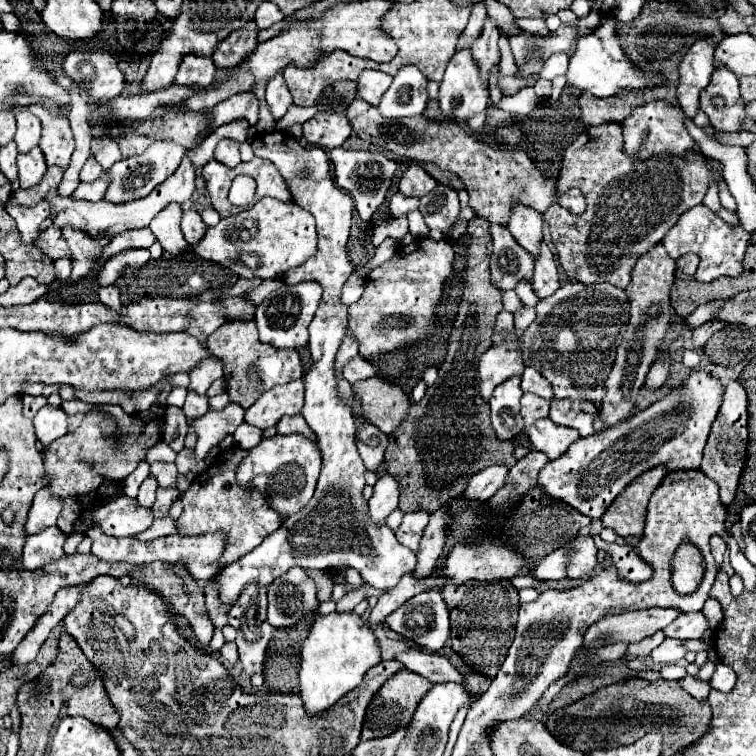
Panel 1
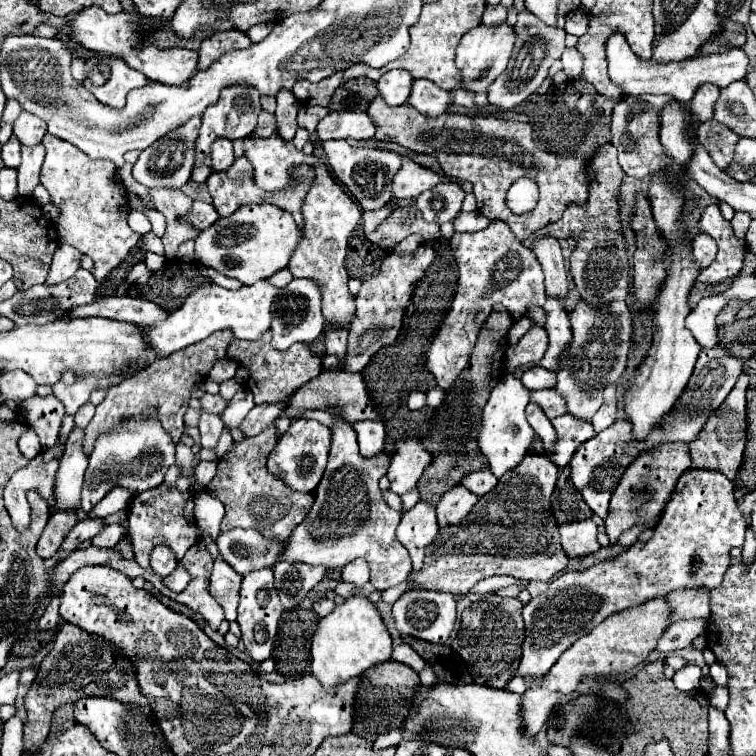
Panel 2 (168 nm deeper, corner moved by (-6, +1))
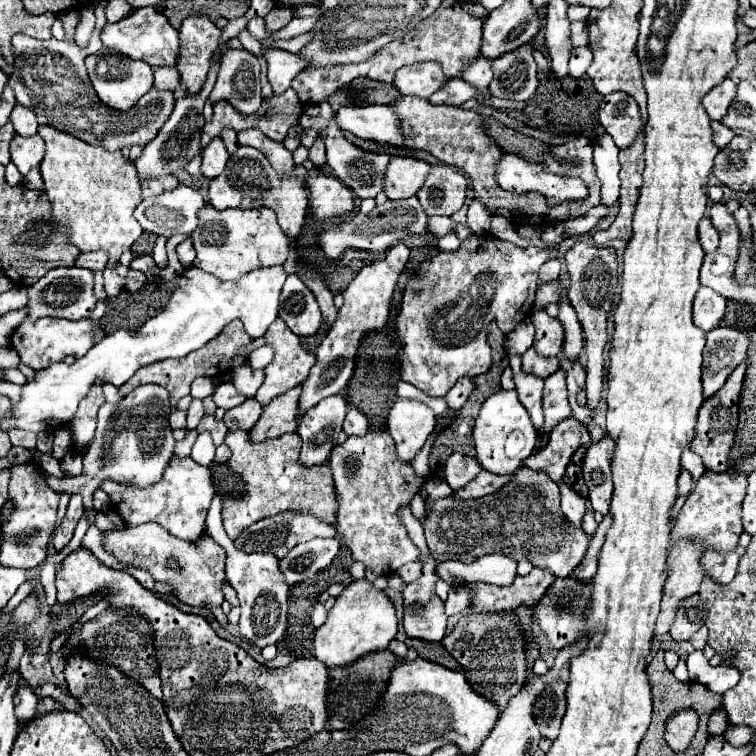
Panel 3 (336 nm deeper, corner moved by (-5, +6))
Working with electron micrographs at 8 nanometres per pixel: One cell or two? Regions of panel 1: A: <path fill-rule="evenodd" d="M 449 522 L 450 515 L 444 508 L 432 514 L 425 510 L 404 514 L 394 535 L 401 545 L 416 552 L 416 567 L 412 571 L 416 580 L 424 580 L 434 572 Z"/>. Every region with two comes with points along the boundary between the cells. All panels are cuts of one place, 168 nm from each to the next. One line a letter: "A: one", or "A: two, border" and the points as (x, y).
A: two, border (430, 514), (420, 537), (417, 551)

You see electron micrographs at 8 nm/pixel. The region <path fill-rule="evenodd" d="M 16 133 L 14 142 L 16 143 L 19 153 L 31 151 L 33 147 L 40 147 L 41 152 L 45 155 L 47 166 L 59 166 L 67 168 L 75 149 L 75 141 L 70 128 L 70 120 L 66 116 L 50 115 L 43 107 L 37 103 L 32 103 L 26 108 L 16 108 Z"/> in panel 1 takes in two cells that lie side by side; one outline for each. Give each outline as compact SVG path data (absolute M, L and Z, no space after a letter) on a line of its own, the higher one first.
M32 103L26 108L41 120L42 136L38 147L45 155L47 166L59 166L65 170L75 149L69 118L50 115L37 103Z
M18 107L14 110L14 113L16 116L14 142L19 153L24 154L39 145L42 136L42 123L27 108Z

